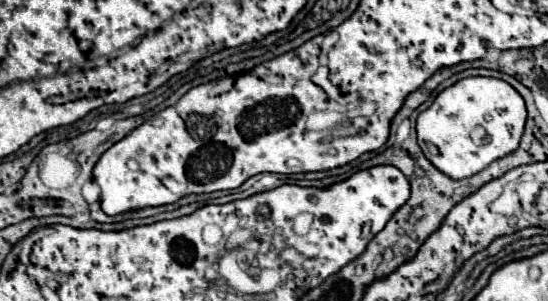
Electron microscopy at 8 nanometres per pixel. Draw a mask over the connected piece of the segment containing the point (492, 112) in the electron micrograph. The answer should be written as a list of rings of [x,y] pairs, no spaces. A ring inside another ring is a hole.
[[[467,77],[441,91],[433,105],[417,117],[417,141],[425,157],[443,175],[459,181],[477,175],[489,163],[513,153],[519,147],[525,119],[525,101],[509,83],[493,77]],[[475,129],[485,131],[481,141],[471,137]]]

